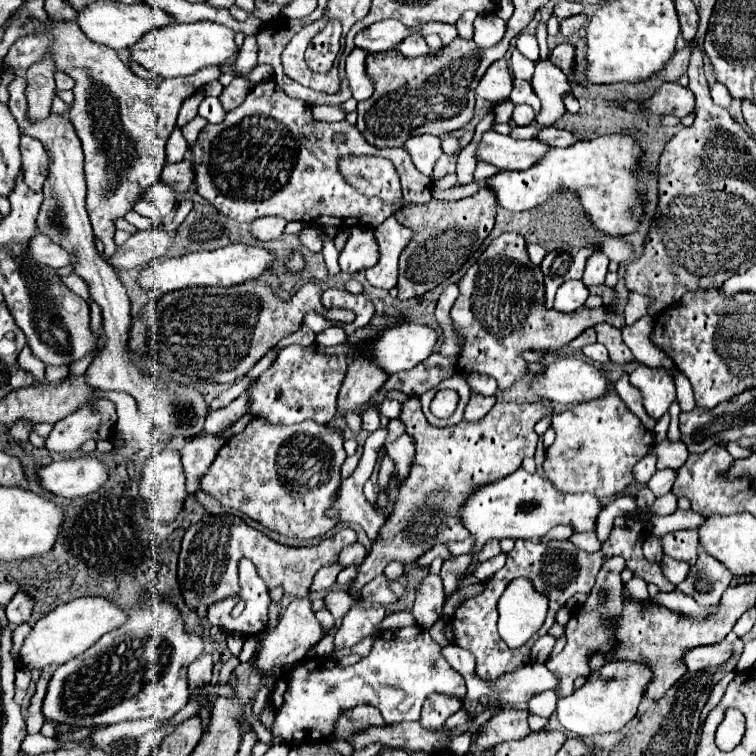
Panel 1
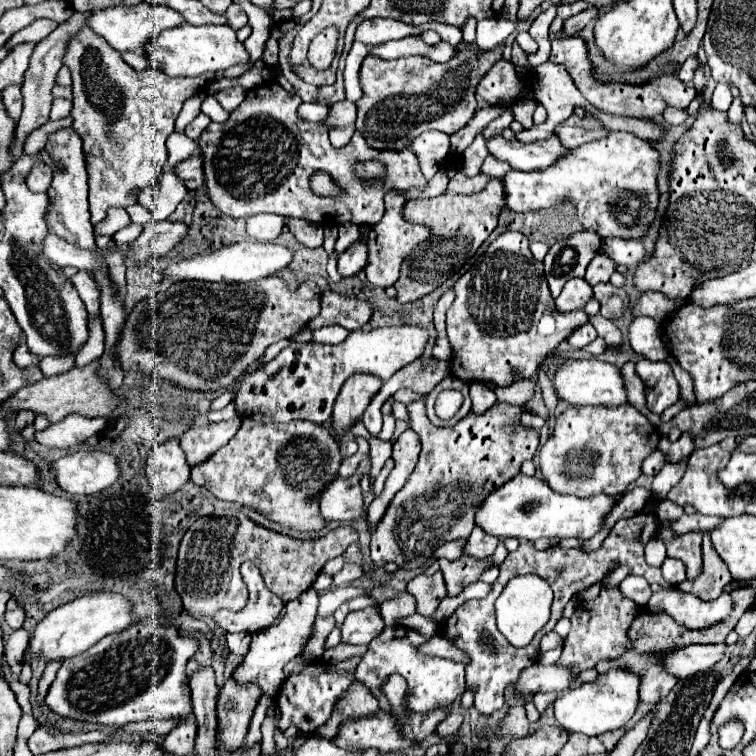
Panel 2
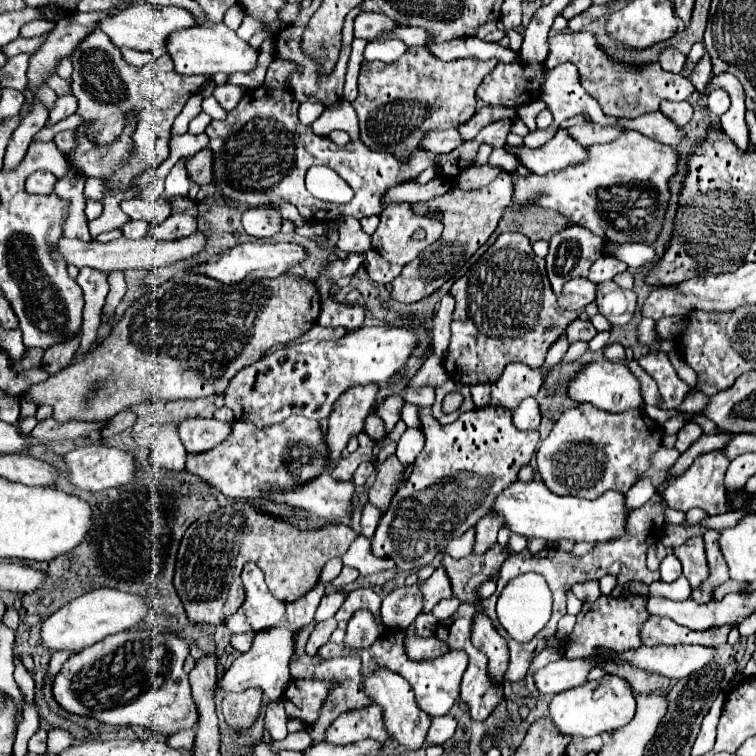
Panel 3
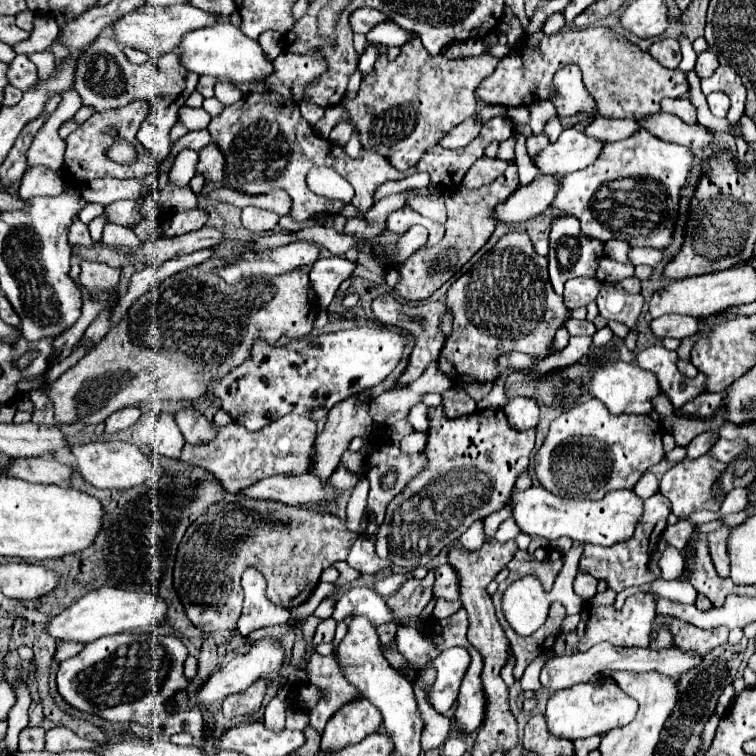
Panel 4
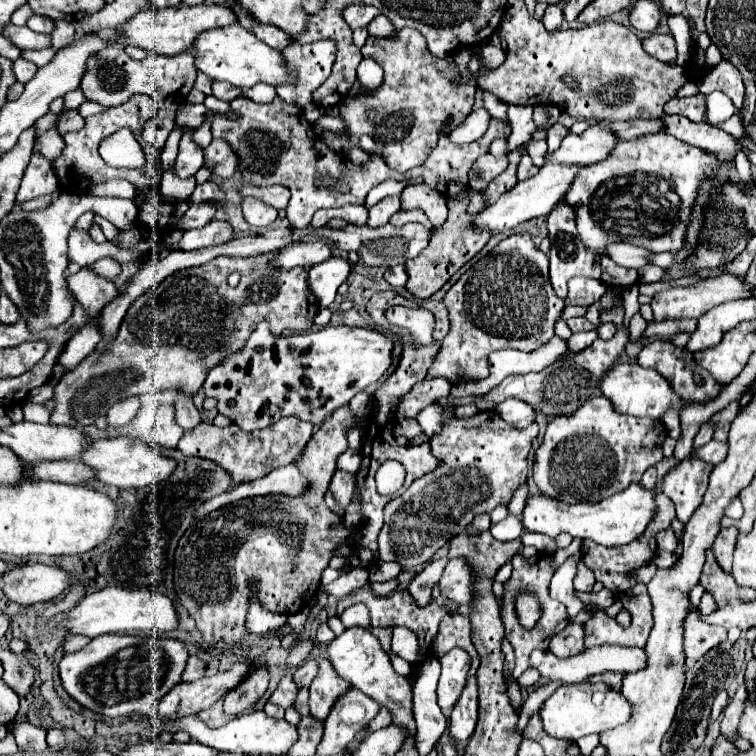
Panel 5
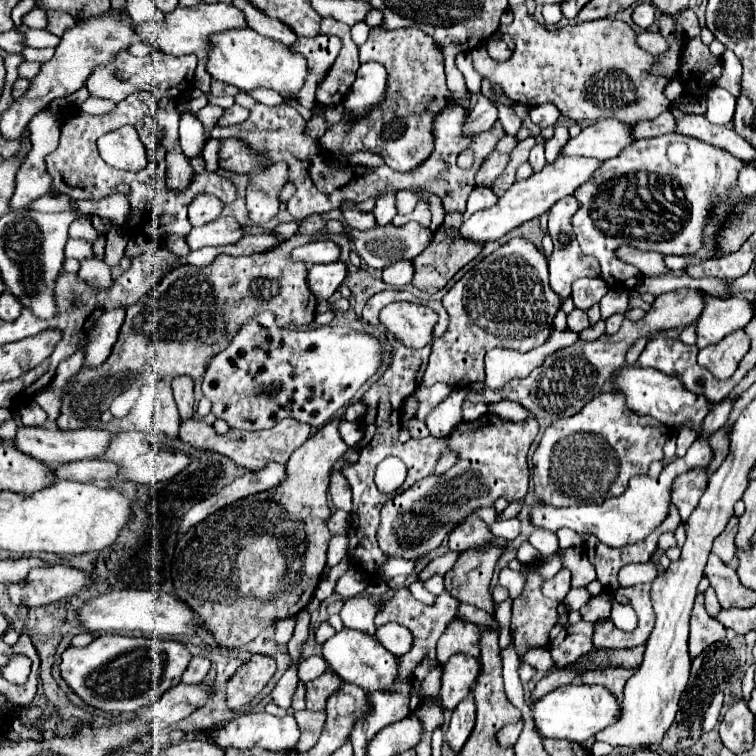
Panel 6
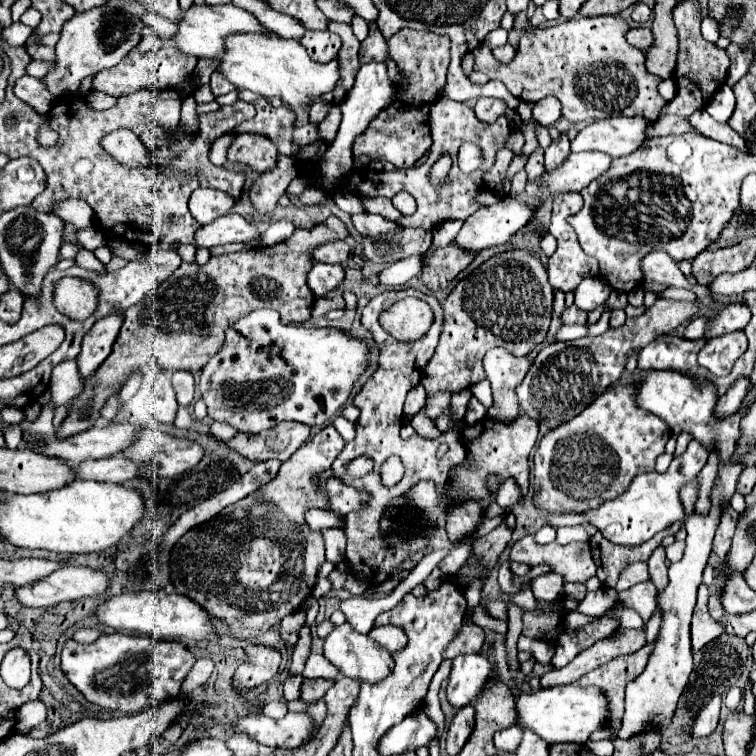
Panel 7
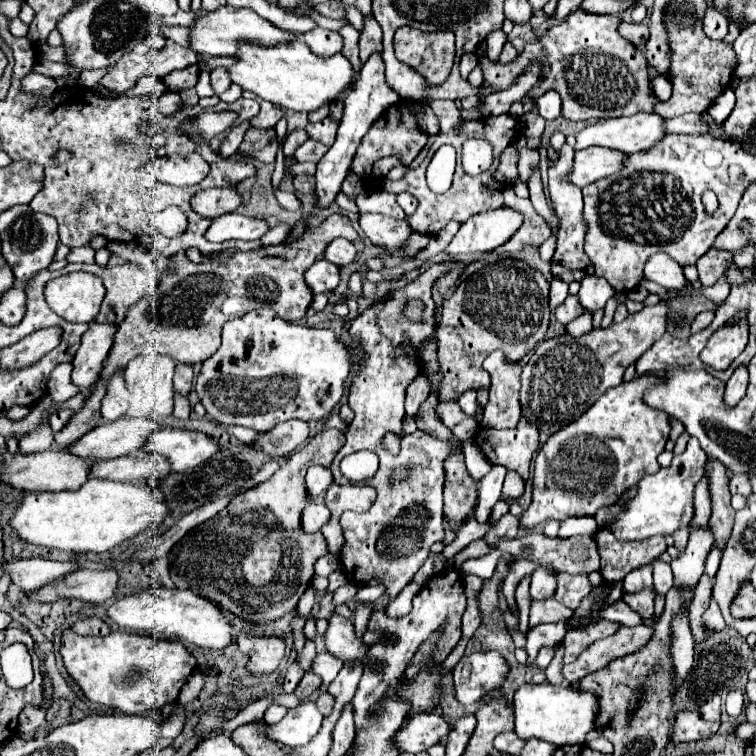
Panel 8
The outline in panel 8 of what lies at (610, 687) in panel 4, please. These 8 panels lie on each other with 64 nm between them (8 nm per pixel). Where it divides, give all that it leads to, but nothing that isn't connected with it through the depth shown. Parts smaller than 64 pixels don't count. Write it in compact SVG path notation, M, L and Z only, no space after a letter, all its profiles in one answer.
M522 684L514 694L514 718L516 734L528 742L530 738L554 742L554 744L582 744L586 734L594 730L598 714L598 700L592 692L574 692L570 686Z

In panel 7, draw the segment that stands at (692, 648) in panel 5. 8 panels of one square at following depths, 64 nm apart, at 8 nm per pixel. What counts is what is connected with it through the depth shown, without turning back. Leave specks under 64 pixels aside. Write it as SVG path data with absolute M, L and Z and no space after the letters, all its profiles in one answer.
M700 584L696 612L692 616L692 648L694 650L700 650L704 644L724 634L724 622L716 622L708 614L708 596L710 596L708 586Z

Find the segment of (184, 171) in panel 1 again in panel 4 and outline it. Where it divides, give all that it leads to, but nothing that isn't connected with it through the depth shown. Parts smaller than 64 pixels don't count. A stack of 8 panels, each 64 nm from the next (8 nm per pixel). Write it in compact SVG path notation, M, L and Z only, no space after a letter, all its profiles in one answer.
M210 142L206 148L200 150L198 172L206 176L206 180L220 182L226 178L226 156L222 154L220 146Z

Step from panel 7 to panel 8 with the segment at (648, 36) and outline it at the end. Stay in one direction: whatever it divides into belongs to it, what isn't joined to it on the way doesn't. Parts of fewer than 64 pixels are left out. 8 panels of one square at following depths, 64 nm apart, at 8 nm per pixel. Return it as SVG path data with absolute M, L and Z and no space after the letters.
M620 22L618 32L630 40L632 44L642 44L648 40L648 26L646 24L628 24L628 22Z

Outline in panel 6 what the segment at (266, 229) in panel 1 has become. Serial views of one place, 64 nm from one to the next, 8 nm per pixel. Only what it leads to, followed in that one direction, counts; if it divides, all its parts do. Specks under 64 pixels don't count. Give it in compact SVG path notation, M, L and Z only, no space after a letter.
M272 164L266 170L252 172L252 182L246 194L246 206L254 224L266 224L278 214L278 196L288 182L288 164Z

